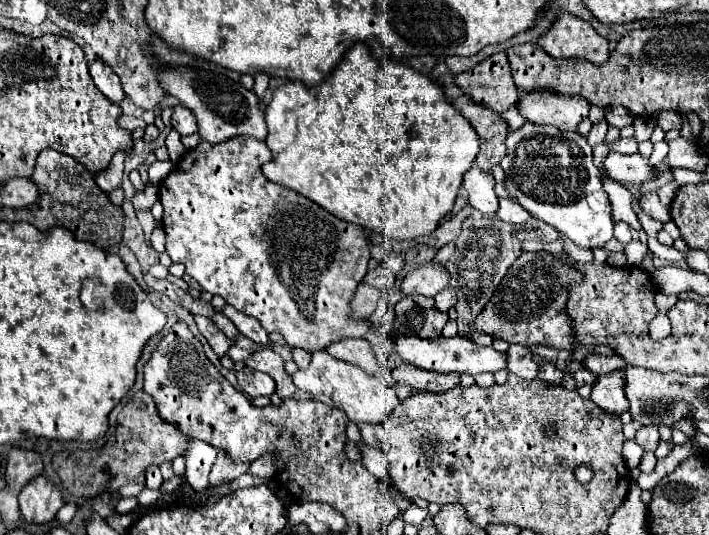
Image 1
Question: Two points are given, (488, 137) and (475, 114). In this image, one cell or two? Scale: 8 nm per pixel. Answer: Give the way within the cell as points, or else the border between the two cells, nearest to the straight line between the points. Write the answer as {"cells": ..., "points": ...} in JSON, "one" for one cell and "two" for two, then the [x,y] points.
{"cells":"one","points":[[480,126]]}

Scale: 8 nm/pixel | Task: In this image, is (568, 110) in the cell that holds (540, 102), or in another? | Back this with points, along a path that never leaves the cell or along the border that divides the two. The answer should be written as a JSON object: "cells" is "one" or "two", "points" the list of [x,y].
{"cells":"one","points":[[554,102]]}

